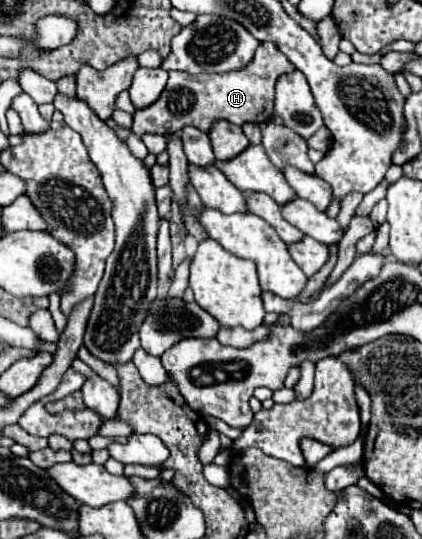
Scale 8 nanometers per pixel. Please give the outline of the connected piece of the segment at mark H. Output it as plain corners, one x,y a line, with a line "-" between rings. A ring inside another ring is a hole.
271,41
259,43
253,61
241,71
231,71
223,75
189,75
169,71
167,87
161,97
151,103
151,107
139,109
133,115
131,131
135,135
143,133
177,133
187,125
193,125
205,133
213,127
215,121
223,119
233,125
243,123
263,123
271,119
273,99
275,99
275,83
283,73
291,73
293,63
275,47

